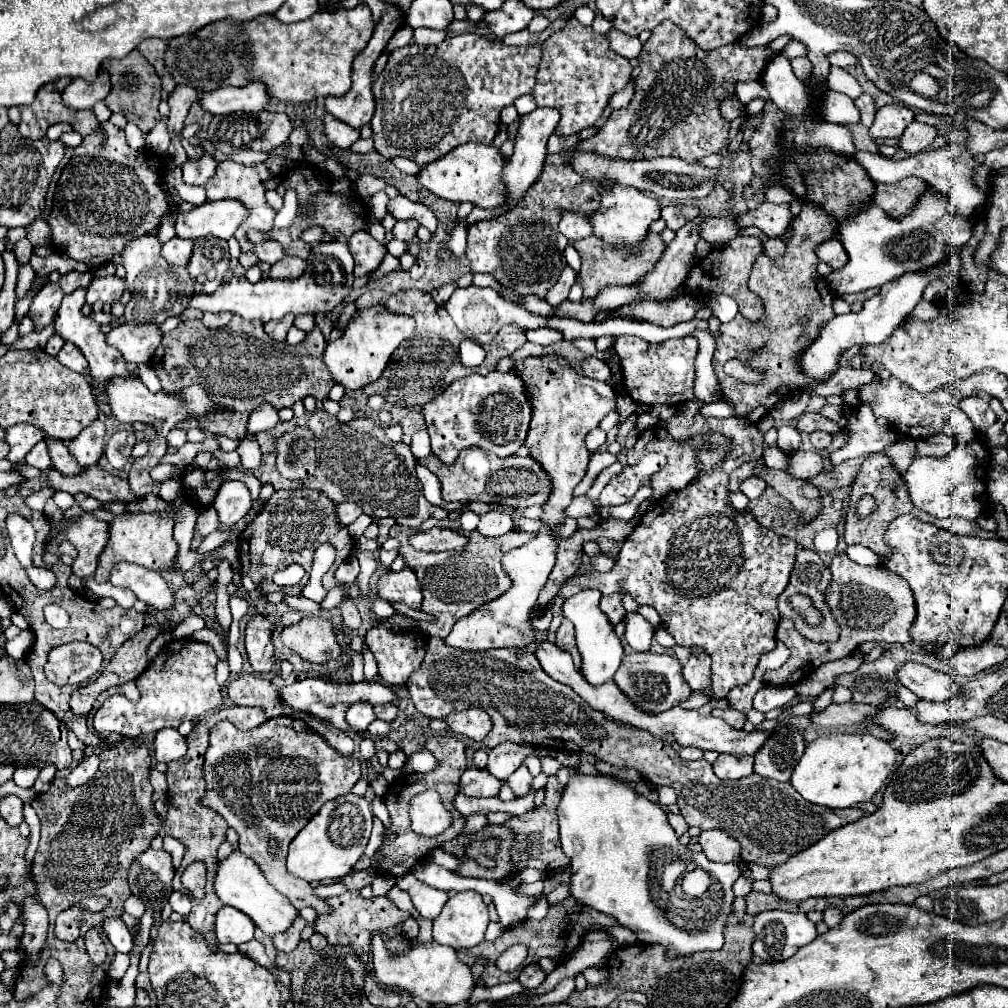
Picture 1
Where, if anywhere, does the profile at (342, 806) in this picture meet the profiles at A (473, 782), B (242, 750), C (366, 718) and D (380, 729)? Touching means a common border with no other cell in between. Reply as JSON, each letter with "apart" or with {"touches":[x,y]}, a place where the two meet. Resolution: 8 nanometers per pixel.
{"A":"apart","B":{"touches":[300,831]},"C":"apart","D":"apart"}

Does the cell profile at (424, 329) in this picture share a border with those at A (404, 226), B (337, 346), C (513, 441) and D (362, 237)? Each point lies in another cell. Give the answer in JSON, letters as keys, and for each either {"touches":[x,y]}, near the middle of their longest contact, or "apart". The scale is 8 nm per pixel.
{"A":"apart","B":{"touches":[398,345]},"C":{"touches":[438,393]},"D":"apart"}

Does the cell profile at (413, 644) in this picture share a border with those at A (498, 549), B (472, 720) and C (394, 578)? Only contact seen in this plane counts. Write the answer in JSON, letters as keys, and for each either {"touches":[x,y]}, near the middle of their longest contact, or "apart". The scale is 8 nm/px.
{"A":{"touches":[421,632]},"B":"apart","C":"apart"}

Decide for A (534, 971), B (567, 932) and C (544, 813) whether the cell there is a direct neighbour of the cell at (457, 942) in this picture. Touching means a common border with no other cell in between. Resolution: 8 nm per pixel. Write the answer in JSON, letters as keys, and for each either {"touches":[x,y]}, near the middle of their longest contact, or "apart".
{"A":"apart","B":{"touches":[471,947]},"C":"apart"}

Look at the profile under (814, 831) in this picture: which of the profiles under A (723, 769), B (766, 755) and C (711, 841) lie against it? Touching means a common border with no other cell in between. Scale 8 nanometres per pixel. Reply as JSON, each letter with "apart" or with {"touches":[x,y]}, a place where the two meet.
{"A":{"touches":[728,778]},"B":{"touches":[770,777]},"C":{"touches":[729,835]}}

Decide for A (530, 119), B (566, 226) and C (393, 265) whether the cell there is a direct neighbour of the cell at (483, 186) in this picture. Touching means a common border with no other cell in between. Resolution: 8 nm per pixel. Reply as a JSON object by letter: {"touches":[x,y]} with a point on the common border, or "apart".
{"A":{"touches":[502,193]},"B":"apart","C":"apart"}

